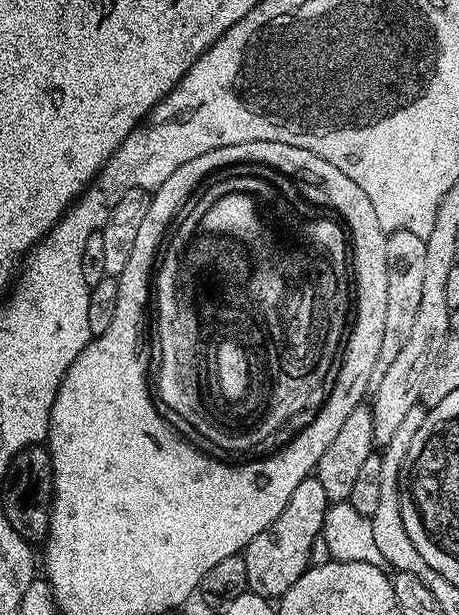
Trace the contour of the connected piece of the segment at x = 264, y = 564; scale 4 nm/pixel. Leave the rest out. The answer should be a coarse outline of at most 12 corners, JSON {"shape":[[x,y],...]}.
{"shape":[[317,475],[244,550],[246,586],[280,598],[311,567],[331,503]]}

